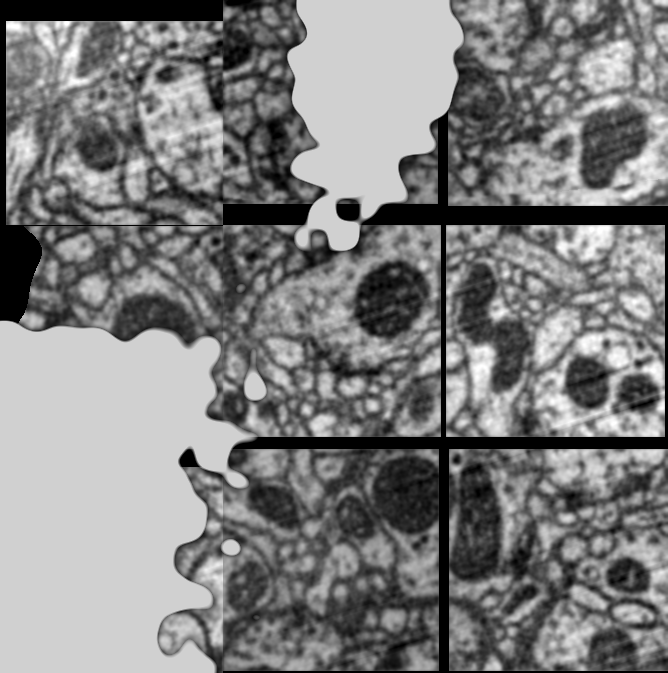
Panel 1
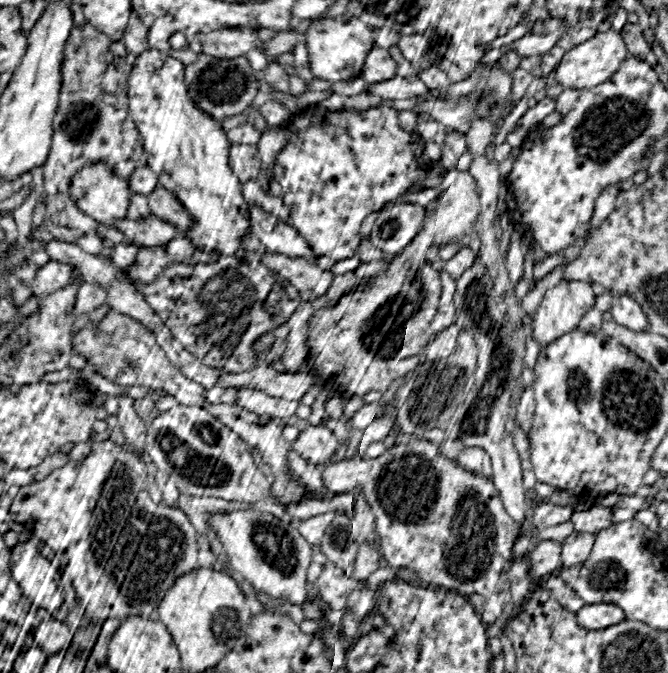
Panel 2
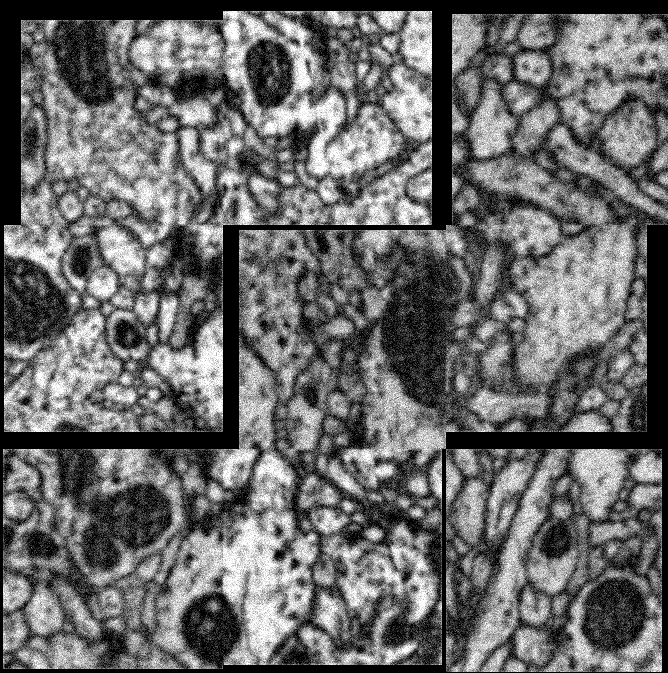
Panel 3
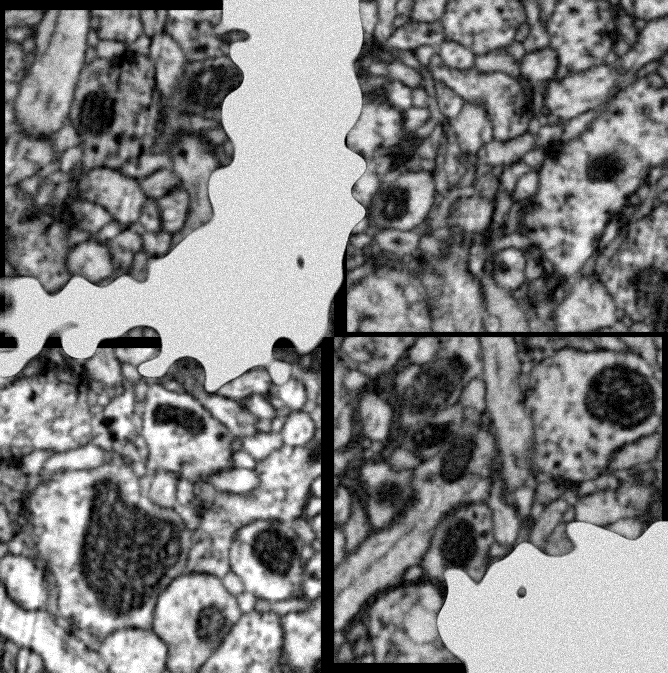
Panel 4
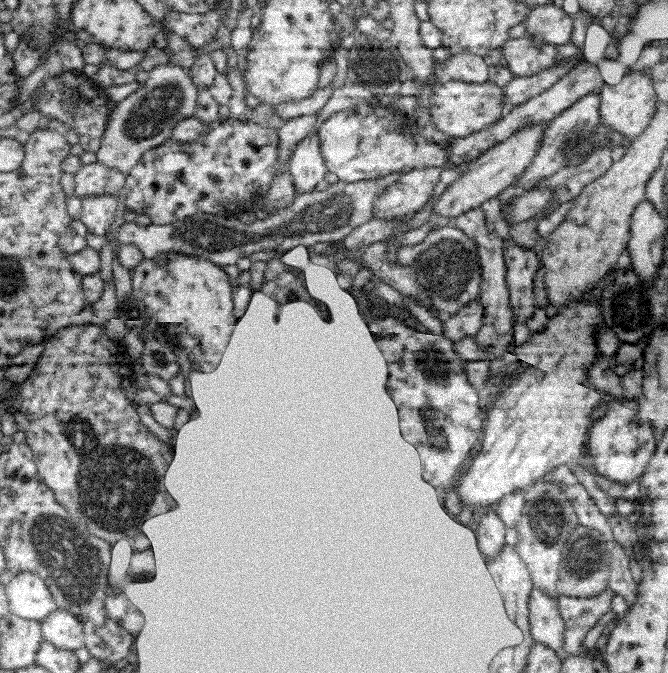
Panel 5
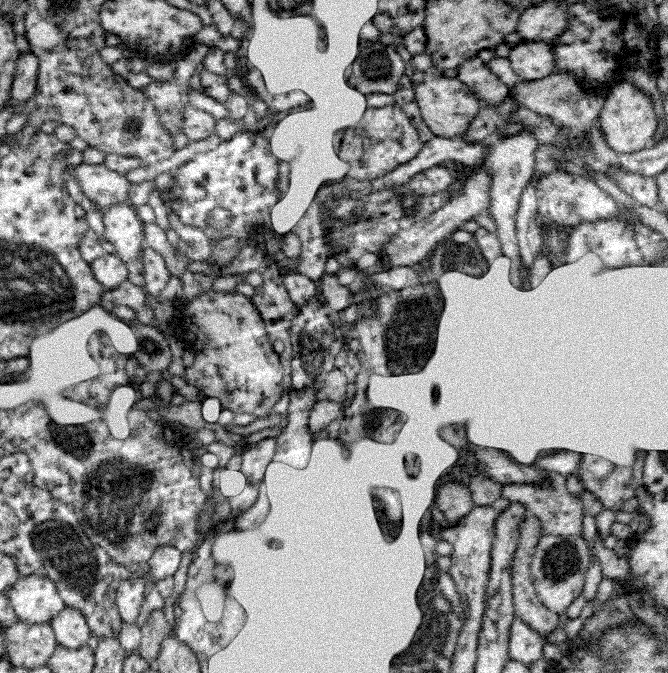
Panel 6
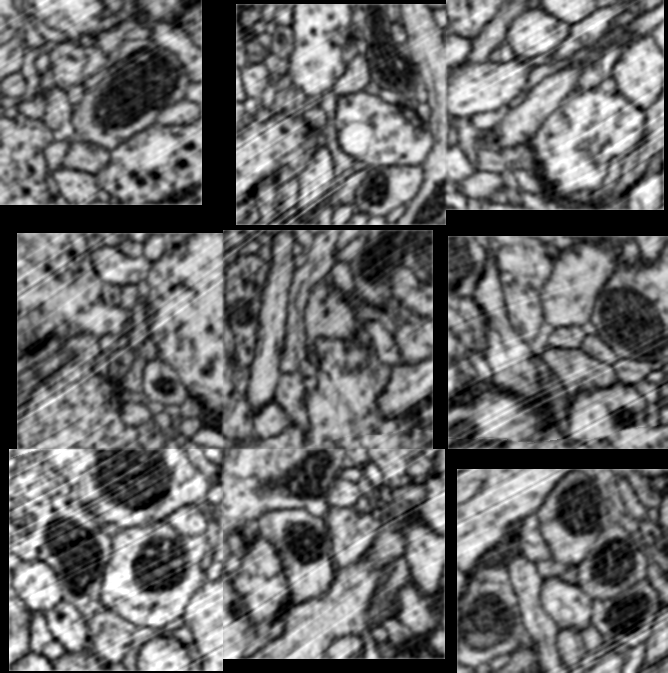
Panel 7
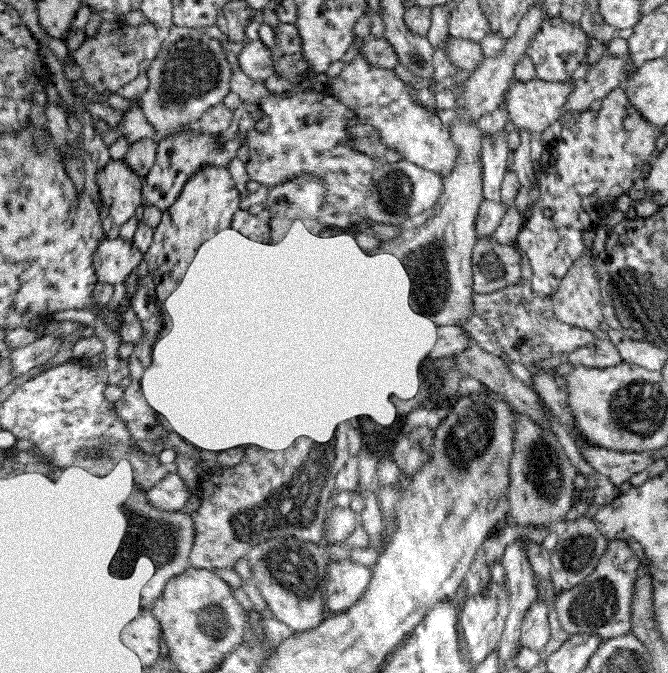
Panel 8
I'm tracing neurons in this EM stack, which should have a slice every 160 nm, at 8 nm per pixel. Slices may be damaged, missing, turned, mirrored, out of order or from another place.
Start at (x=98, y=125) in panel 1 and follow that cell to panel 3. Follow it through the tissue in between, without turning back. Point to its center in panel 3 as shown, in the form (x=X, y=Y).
(x=120, y=251)

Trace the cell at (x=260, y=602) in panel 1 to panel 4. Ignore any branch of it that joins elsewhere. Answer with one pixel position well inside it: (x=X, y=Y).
(x=193, y=617)

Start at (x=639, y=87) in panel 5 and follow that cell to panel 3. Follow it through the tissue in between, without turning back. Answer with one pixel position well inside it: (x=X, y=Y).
(x=631, y=135)

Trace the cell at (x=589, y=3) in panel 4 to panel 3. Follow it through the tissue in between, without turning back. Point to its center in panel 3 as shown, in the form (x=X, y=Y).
(x=534, y=68)

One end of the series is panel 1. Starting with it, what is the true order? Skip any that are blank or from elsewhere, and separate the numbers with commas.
1, 2, 4, 8, 7, 5, 6, 3

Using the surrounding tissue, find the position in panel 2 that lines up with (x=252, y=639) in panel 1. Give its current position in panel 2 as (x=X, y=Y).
(x=239, y=666)

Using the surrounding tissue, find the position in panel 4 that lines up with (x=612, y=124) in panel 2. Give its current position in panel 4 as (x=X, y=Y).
(x=627, y=148)

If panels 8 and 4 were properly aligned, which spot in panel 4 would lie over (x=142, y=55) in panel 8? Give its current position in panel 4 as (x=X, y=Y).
(x=145, y=89)

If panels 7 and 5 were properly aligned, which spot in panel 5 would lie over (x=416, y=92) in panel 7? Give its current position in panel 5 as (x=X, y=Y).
(x=407, y=92)

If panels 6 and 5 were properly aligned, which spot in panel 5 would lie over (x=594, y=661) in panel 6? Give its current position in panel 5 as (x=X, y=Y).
(x=621, y=657)

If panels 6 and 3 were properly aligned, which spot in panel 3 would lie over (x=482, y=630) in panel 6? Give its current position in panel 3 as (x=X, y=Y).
(x=482, y=619)

